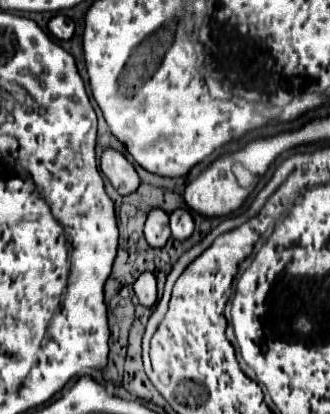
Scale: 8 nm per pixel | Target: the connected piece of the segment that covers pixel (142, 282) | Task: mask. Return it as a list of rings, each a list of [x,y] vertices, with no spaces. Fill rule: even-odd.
[[[144,272],[134,284],[134,292],[136,292],[136,298],[142,306],[146,306],[146,308],[154,306],[154,302],[156,302],[156,278],[150,272]]]

